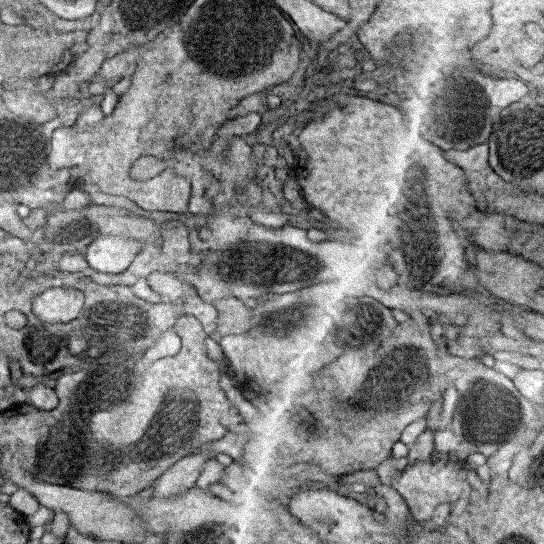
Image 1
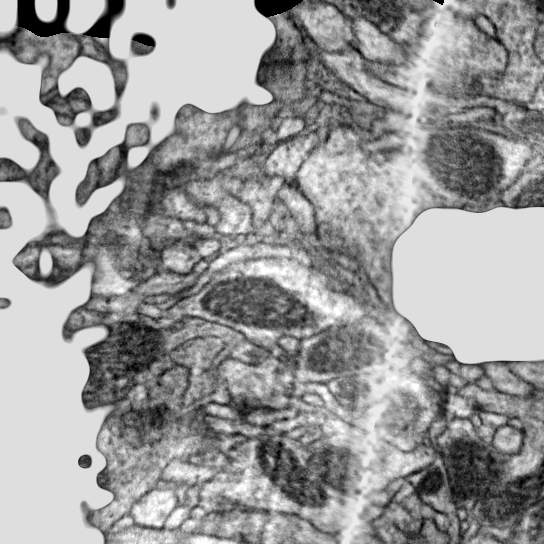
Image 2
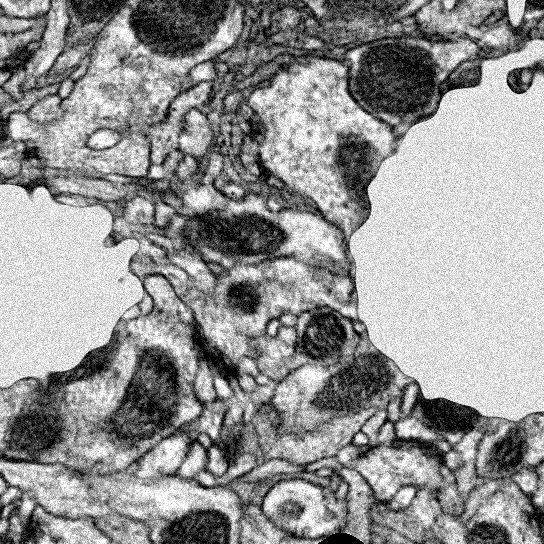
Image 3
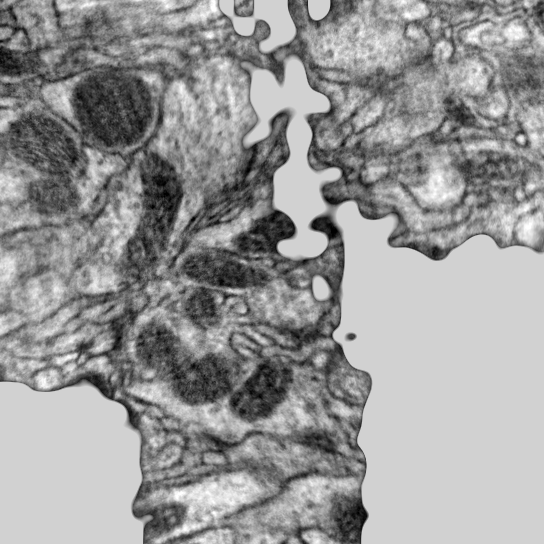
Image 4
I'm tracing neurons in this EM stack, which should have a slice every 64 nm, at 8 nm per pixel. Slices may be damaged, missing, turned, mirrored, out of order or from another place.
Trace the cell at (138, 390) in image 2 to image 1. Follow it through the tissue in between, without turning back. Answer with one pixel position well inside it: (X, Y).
(169, 343)

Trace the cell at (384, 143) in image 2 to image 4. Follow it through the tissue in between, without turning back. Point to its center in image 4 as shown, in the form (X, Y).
(159, 55)

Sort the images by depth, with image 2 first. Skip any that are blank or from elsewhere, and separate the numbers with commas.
2, 4, 1, 3

